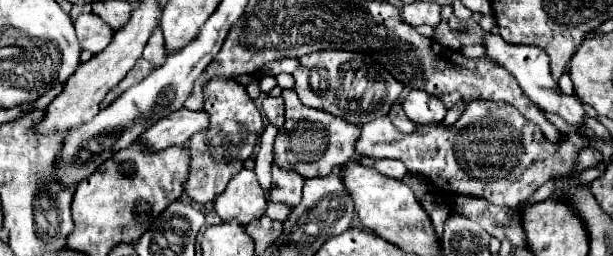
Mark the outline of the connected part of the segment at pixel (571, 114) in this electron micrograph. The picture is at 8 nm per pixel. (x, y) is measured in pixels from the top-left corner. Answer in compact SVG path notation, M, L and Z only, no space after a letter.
M483 34L481 38L481 44L485 48L485 54L493 60L497 60L501 66L505 66L513 76L515 80L519 82L521 90L537 104L541 106L543 110L547 112L553 112L557 116L561 116L567 124L571 126L577 126L577 128L585 128L585 108L583 104L575 98L575 96L565 96L561 94L561 90L557 88L557 84L553 82L551 78L551 72L549 72L549 56L537 48L537 46L515 46L515 44L509 44L505 42L499 34Z

